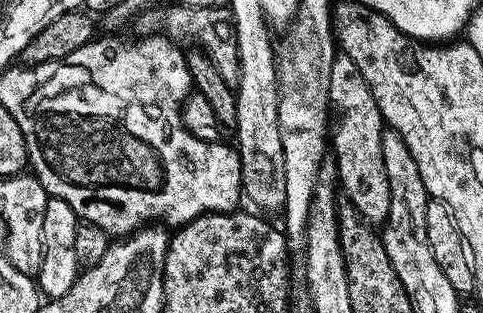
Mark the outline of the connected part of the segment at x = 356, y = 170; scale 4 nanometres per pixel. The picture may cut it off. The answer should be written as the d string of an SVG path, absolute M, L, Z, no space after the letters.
M335 53L332 60L332 76L328 79L330 89L330 106L338 113L338 127L332 130L332 148L334 144L333 161L336 163L336 178L340 183L340 190L344 193L345 201L358 209L358 213L371 224L385 223L386 213L390 207L390 185L388 172L384 168L384 152L382 151L382 131L384 123L382 113L370 91L368 80L356 68L355 62L344 53Z

